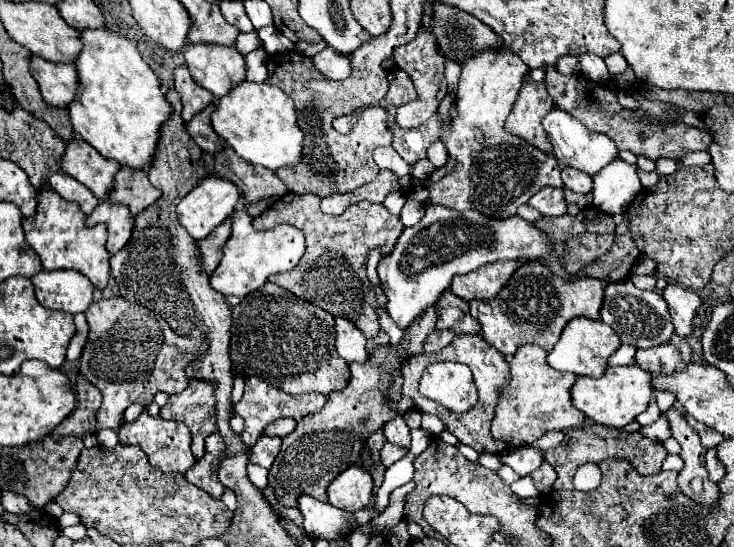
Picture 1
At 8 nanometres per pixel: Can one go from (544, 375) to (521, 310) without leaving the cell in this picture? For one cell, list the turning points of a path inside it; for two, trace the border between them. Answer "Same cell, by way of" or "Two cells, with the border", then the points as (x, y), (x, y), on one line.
Two cells, with the border (509, 358), (515, 356), (518, 349), (527, 344), (539, 345), (549, 352)

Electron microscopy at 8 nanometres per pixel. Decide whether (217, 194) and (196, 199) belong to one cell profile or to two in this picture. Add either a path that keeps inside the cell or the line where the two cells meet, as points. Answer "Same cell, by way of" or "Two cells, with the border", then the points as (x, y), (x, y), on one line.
Same cell, by way of (213, 201)

